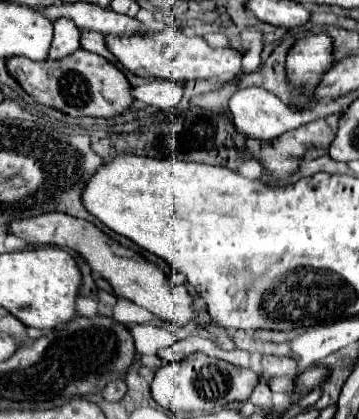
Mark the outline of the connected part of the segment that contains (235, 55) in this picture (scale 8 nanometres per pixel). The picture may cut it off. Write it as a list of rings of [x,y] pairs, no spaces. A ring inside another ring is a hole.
[[[171,26],[151,36],[105,36],[107,48],[133,74],[143,78],[165,78],[171,82],[207,80],[213,76],[241,74],[243,54],[233,48],[211,48],[201,36],[189,36]]]

